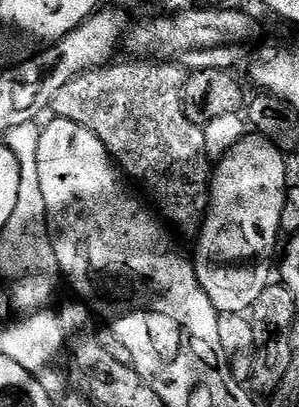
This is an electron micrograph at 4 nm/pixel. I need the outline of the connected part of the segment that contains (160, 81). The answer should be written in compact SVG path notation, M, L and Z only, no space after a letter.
M111 61L94 70L85 70L83 74L68 80L64 88L54 91L49 109L53 117L72 120L88 128L88 132L92 132L92 136L96 136L100 144L104 144L104 148L120 167L121 173L127 179L135 178L146 189L147 196L158 205L157 213L171 227L174 225L180 233L187 234L190 240L197 239L202 233L204 199L207 197L212 177L212 160L204 148L203 127L192 124L192 120L184 116L182 89L186 83L187 71L177 66L175 62L118 61Z

